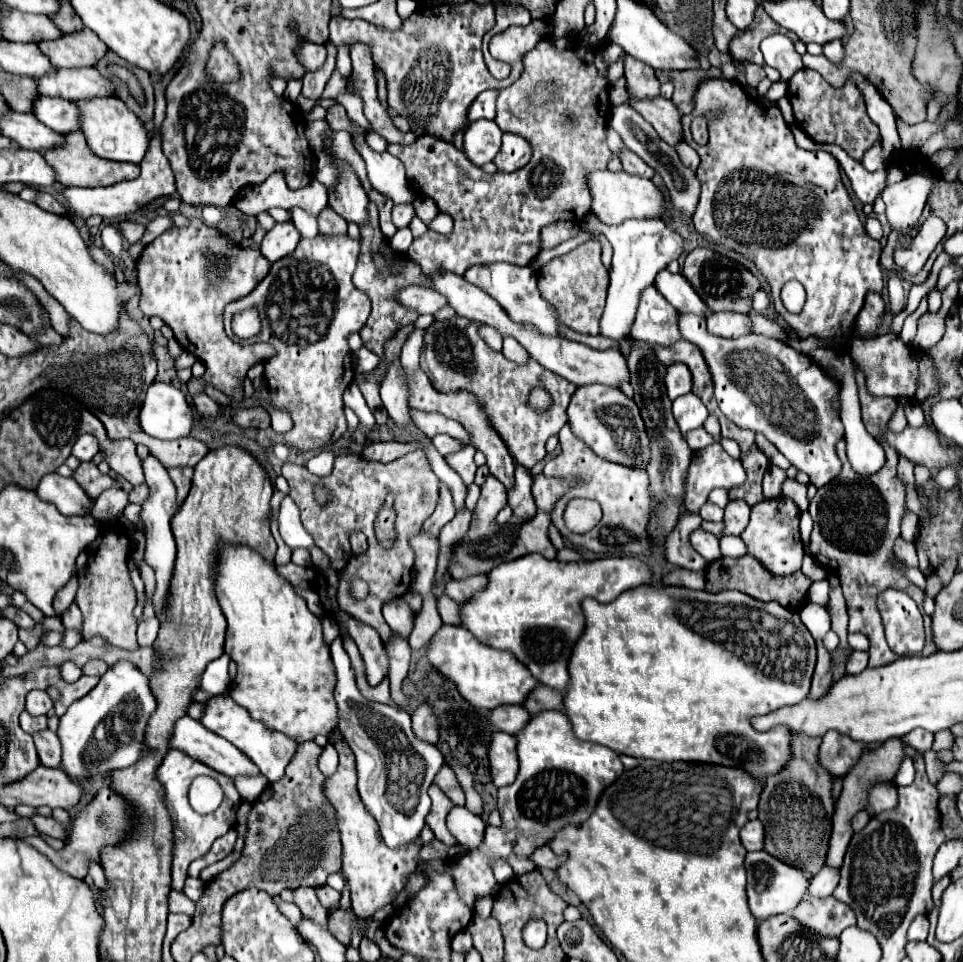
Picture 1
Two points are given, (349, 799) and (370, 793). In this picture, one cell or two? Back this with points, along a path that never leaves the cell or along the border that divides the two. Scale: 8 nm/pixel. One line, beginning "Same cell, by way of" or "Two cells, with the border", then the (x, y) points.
Two cells, with the border (356, 769), (356, 775), (358, 776), (356, 787), (360, 799), (363, 801), (367, 812), (370, 812), (376, 821)

